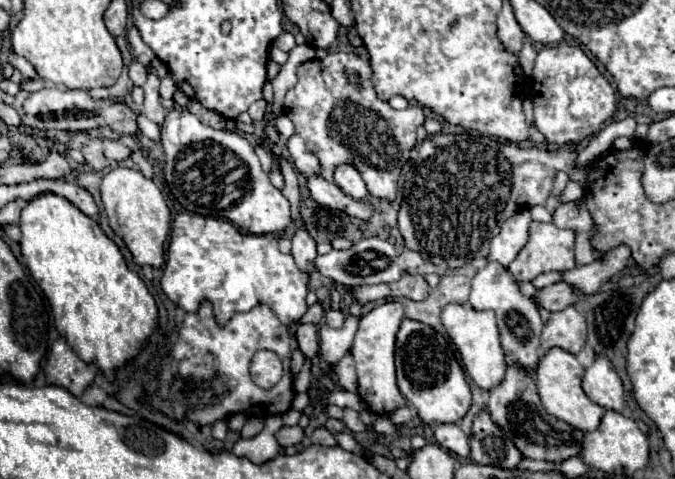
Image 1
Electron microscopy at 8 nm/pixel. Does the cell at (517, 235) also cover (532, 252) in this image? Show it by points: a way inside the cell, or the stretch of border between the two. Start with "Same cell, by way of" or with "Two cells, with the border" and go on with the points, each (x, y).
Two cells, with the border (507, 267), (526, 245), (530, 224), (533, 222)

